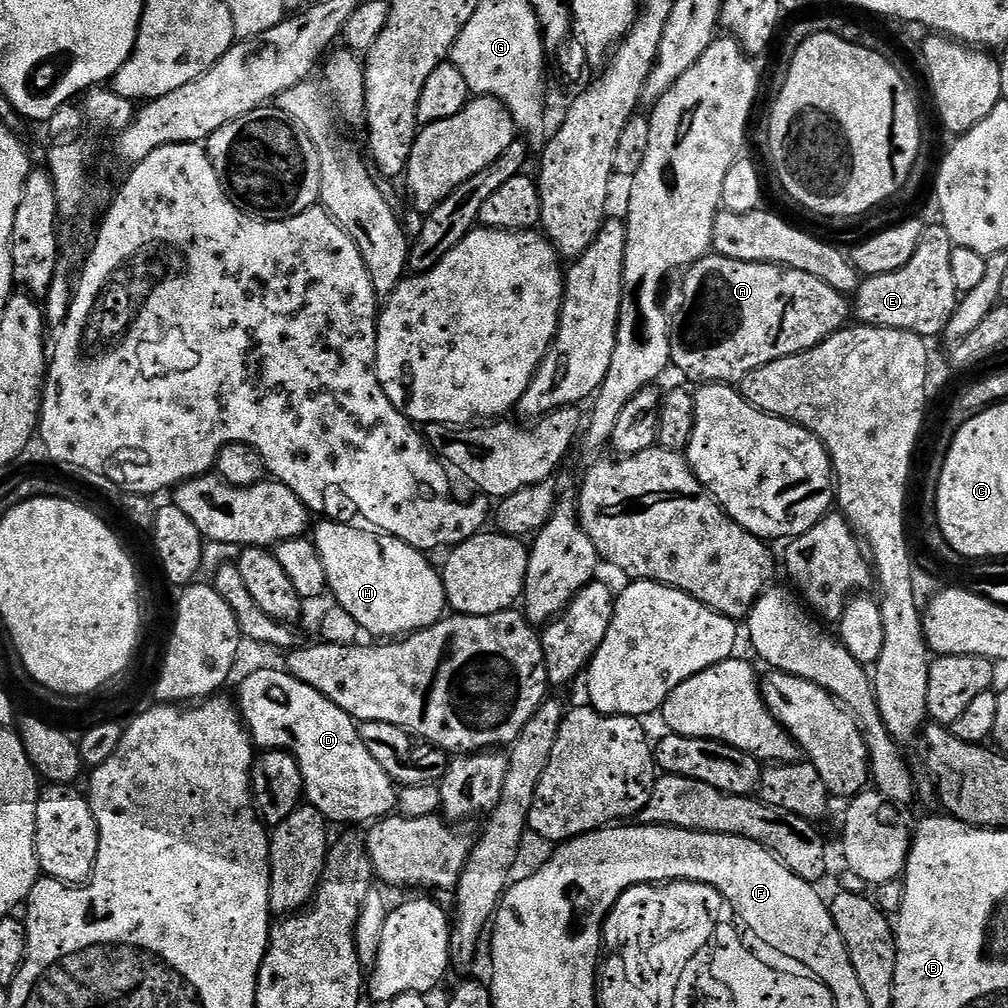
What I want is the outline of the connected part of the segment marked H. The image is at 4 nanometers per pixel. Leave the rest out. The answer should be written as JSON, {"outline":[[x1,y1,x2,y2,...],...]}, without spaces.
{"outline":[[328,520,316,528,314,543,322,558,322,566,326,566,328,592,335,603,358,622,358,626,372,638,403,638,413,632,421,632,423,628,434,626,443,620,448,608,448,595,444,589,444,577,431,564,429,557,419,552,414,546,402,542,393,536,373,530,368,526,355,528,352,524,335,524]]}

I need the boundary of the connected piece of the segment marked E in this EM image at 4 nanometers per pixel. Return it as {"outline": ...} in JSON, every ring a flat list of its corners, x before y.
{"outline":[[929,223,910,262,893,272,864,276,854,293,854,316,861,325,890,330,906,330,925,338,939,337,961,297,954,286,950,254,953,242,943,223]]}

